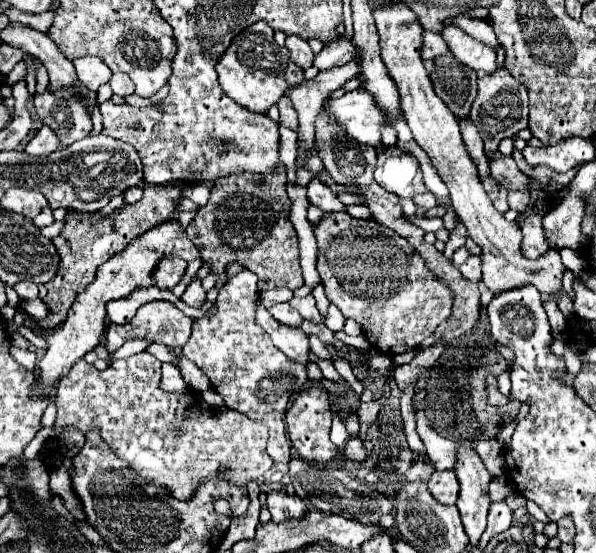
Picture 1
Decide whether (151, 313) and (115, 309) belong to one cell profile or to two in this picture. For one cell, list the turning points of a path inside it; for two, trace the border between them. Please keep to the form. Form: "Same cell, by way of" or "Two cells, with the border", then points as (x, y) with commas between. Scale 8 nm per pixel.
Two cells, with the border (109, 321), (118, 324), (128, 323), (137, 314), (141, 305), (151, 301), (167, 300), (173, 303)

